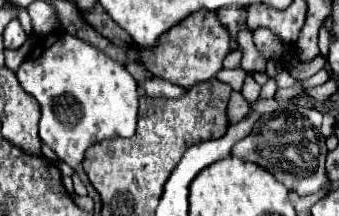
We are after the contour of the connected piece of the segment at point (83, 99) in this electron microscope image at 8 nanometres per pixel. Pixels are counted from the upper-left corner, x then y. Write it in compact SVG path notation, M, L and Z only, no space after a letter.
M62 31L62 35L52 35L48 41L50 43L42 43L40 57L28 57L26 63L20 65L16 75L24 91L30 93L40 105L42 119L39 121L38 133L42 143L46 143L66 165L76 169L90 145L104 139L134 135L138 117L138 83L122 63L114 61L90 43L68 35L66 31Z

